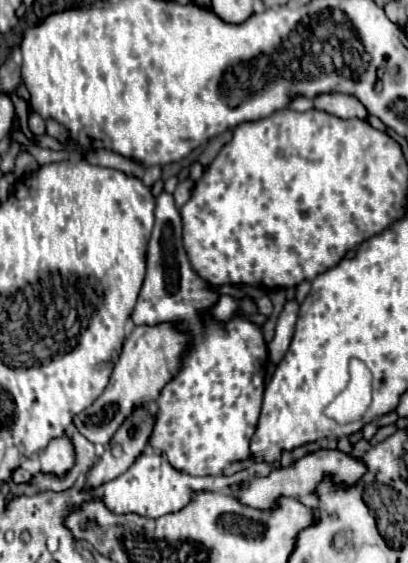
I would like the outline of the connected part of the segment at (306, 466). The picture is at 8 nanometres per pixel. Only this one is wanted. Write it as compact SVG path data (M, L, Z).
M317 451L311 455L305 455L303 459L295 461L289 469L275 469L271 471L269 477L259 477L253 479L245 489L239 487L231 487L229 491L235 493L239 497L241 503L255 507L255 509L271 509L271 507L279 507L279 497L297 497L297 495L311 495L317 491L317 485L325 479L331 477L331 481L335 485L345 485L345 487L353 487L355 483L359 483L359 479L367 473L367 467L361 459L355 459L343 451Z

